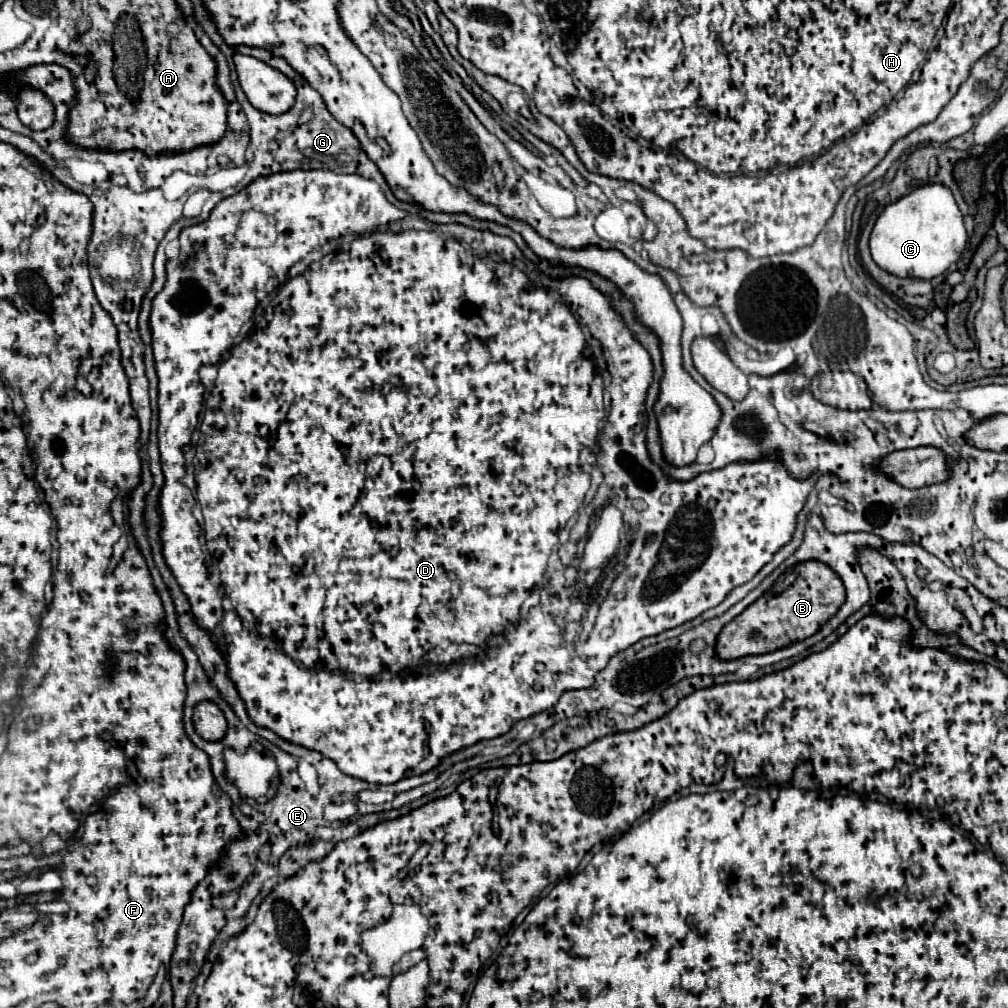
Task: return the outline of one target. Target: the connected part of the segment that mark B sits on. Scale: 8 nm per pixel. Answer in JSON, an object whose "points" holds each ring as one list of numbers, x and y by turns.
{"points":[[805,561,797,565,797,583,793,583,781,595,769,599,759,597,741,615,729,621,715,643,715,653,721,661,739,659,745,655,761,655,783,649,795,641,803,641,819,631,819,627,831,619,845,601,845,587,841,579,819,561]]}

